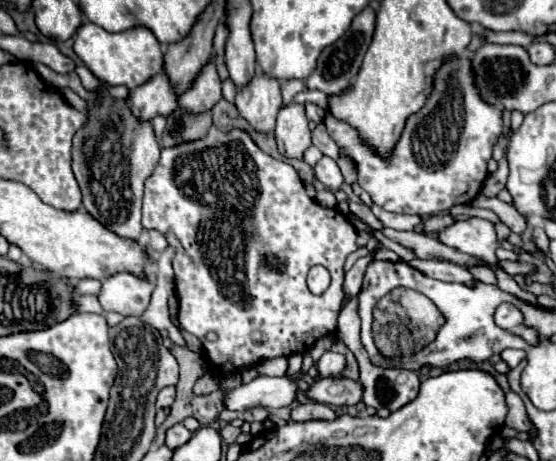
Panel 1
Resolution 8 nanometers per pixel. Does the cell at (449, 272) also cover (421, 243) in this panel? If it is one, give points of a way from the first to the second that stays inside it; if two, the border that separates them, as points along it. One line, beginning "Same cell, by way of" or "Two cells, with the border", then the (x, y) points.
Two cells, with the border (416, 257), (424, 259), (444, 260), (447, 262), (452, 262), (453, 264), (458, 264), (459, 266), (466, 267)

